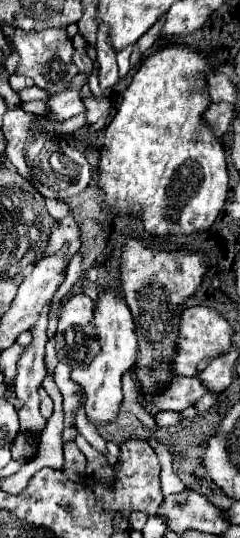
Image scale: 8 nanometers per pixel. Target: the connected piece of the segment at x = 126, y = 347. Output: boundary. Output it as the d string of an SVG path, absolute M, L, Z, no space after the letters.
M107 289L99 295L97 301L97 311L93 315L93 323L99 333L99 345L101 351L99 355L91 361L89 367L85 369L73 369L71 379L79 383L85 389L85 413L89 423L95 427L99 425L109 425L117 419L121 401L123 401L123 389L121 389L121 379L127 371L133 369L135 365L135 355L137 355L137 335L135 335L135 323L131 317L131 311L121 299L119 293Z

